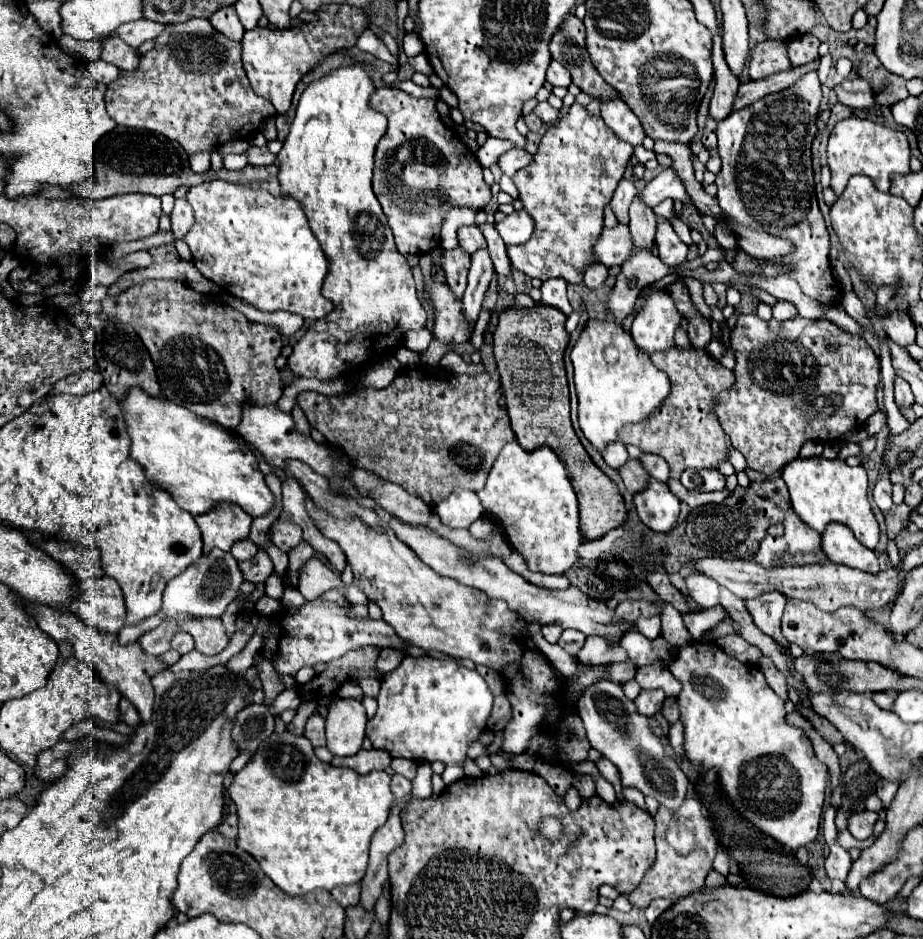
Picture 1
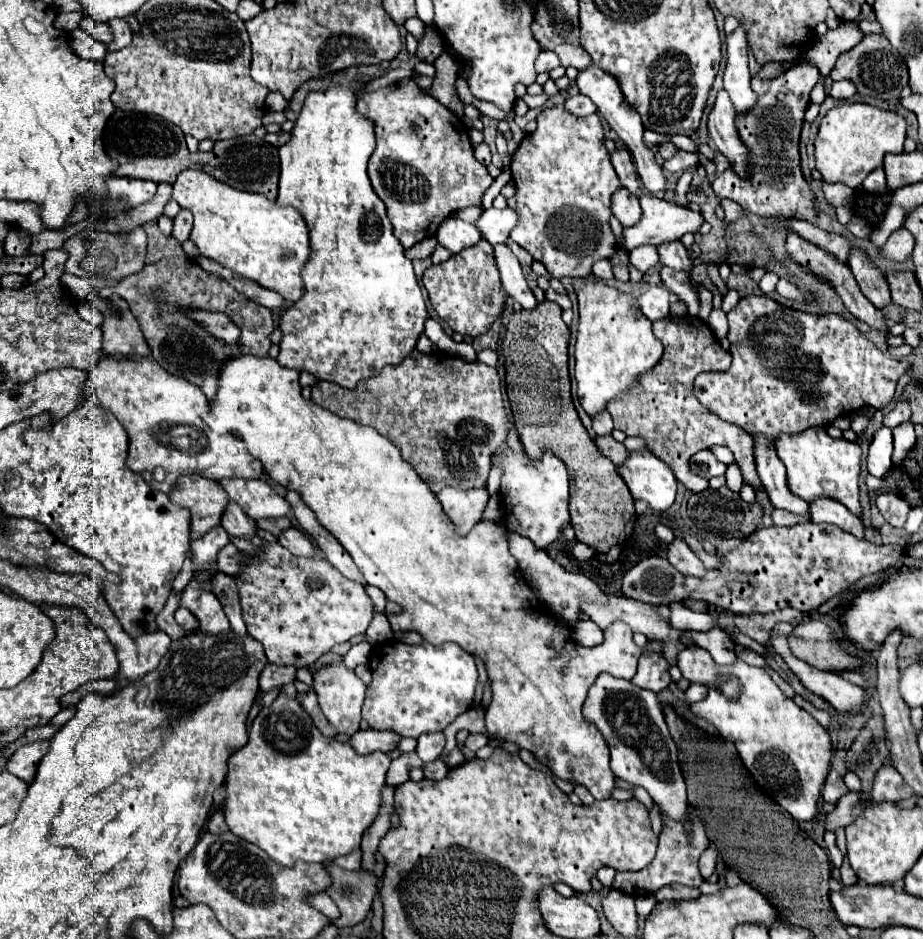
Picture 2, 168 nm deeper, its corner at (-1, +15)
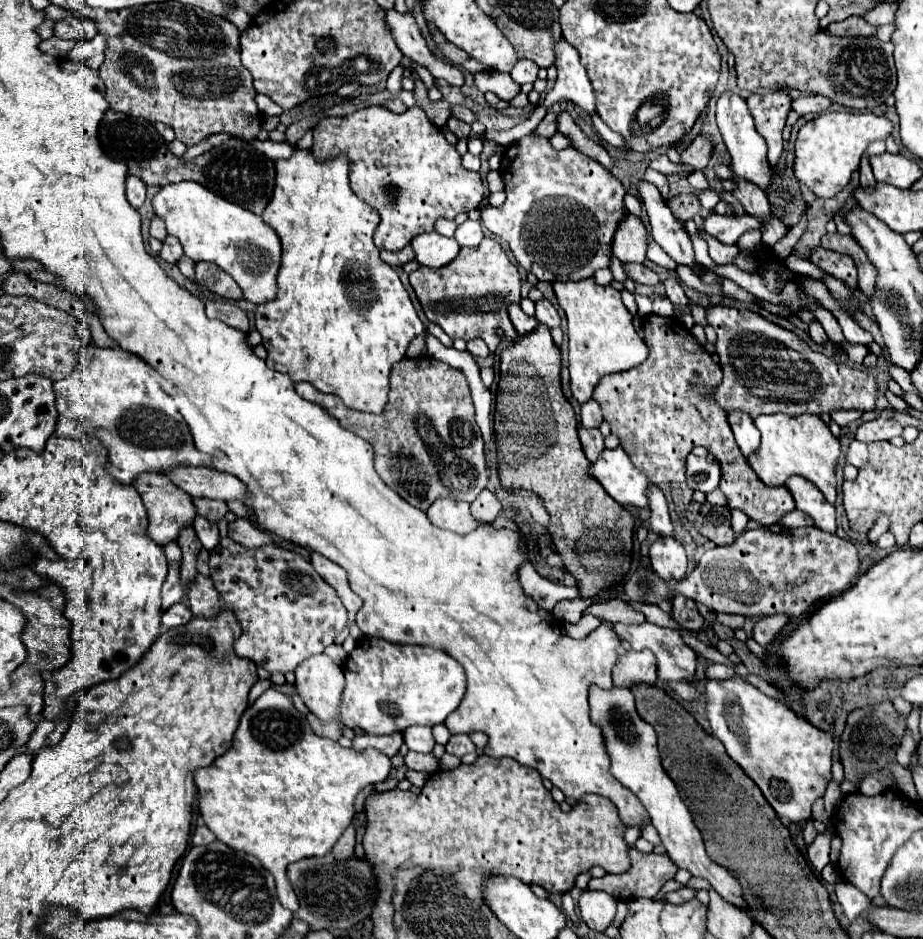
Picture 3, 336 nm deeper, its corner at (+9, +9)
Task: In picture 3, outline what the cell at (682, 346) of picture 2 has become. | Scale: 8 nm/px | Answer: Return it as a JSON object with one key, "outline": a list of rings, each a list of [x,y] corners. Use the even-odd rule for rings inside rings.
{"outline":[[[659,315],[645,317],[645,343],[649,347],[649,357],[639,367],[605,375],[593,391],[593,399],[601,405],[603,417],[611,425],[611,433],[615,433],[621,439],[621,447],[629,455],[631,463],[641,473],[645,473],[649,477],[649,481],[655,485],[681,483],[686,479],[685,457],[691,453],[693,447],[701,445],[701,447],[709,449],[709,453],[713,453],[721,463],[719,489],[727,499],[727,507],[743,511],[749,519],[757,521],[759,525],[779,523],[783,515],[787,515],[795,509],[793,495],[789,495],[789,491],[785,491],[785,487],[765,487],[765,483],[761,483],[761,479],[757,479],[757,475],[753,475],[753,469],[743,459],[743,455],[735,443],[733,431],[727,423],[725,409],[721,409],[719,405],[709,401],[709,395],[717,389],[717,385],[723,379],[721,367],[695,341],[695,337],[673,317],[671,319],[659,317]]]}

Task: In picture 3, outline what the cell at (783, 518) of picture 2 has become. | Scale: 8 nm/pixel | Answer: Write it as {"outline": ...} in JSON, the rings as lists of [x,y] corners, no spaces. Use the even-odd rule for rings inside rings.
{"outline":[[[791,511],[789,515],[785,515],[779,523],[781,527],[811,527],[813,525],[813,519],[809,515],[805,515],[803,511]]]}

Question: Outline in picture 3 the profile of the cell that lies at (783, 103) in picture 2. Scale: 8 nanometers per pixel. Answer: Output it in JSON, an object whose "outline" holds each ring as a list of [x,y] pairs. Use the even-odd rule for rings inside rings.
{"outline":[[[785,89],[765,93],[765,95],[753,93],[747,97],[747,107],[749,107],[751,117],[755,119],[755,127],[767,141],[767,147],[769,147],[767,155],[769,155],[769,163],[771,163],[773,171],[783,153],[781,133],[785,127],[787,113],[791,111],[789,103],[791,103],[791,97],[785,93]]]}

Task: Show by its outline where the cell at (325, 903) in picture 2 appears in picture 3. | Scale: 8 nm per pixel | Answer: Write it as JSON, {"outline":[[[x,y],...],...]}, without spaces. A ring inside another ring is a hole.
{"outline":[[[267,689],[251,707],[241,715],[241,723],[233,735],[233,743],[225,755],[217,757],[211,765],[193,773],[197,785],[199,813],[213,835],[235,851],[245,851],[257,857],[267,871],[273,873],[276,896],[290,911],[299,909],[299,902],[286,875],[289,863],[305,857],[321,857],[333,849],[345,827],[355,817],[355,797],[369,783],[383,781],[391,771],[391,759],[377,749],[345,749],[337,741],[317,737],[303,713],[299,713],[291,697]]]}

